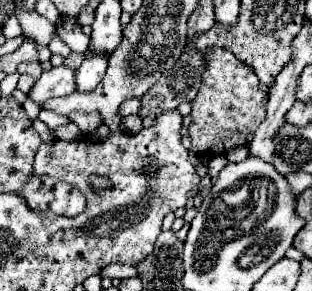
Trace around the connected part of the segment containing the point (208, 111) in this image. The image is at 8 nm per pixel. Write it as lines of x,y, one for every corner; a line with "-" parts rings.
212,47
204,53
206,71
202,73
202,85
192,99
192,123
188,127
192,139
192,151
196,155
224,155
236,145
250,145
256,127
266,117
266,95
258,89
260,79
252,69
236,59
228,49

